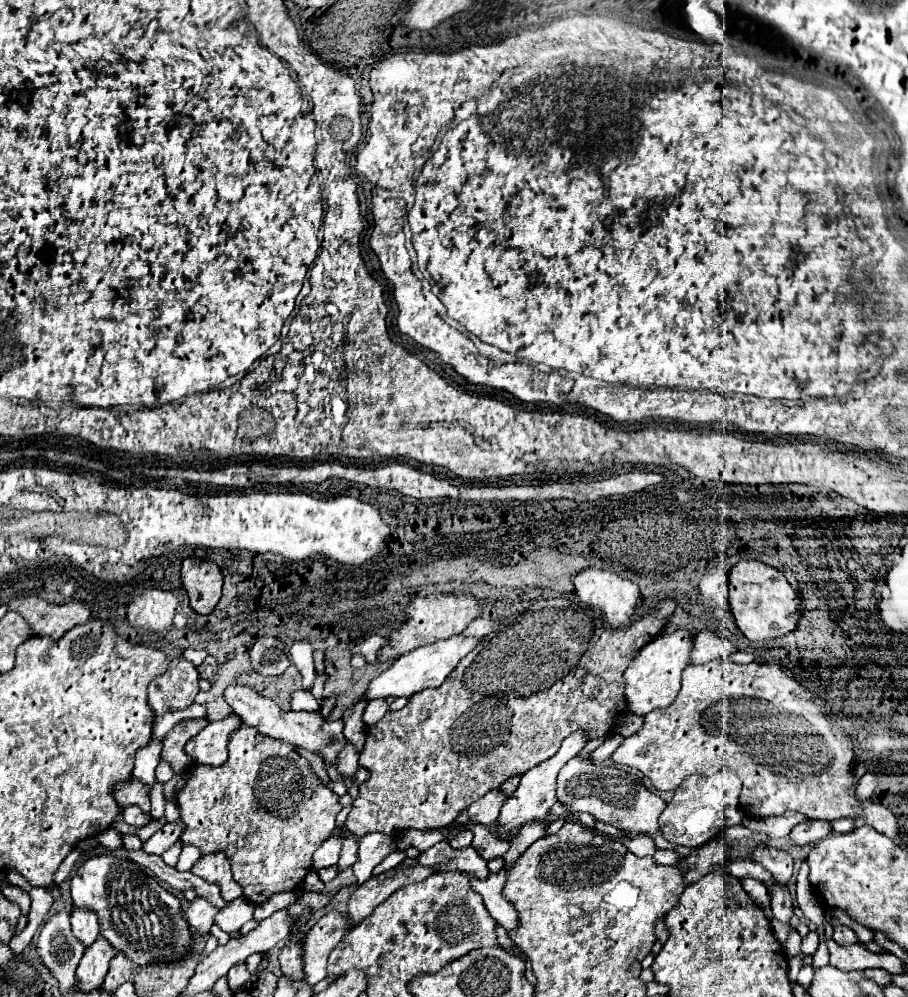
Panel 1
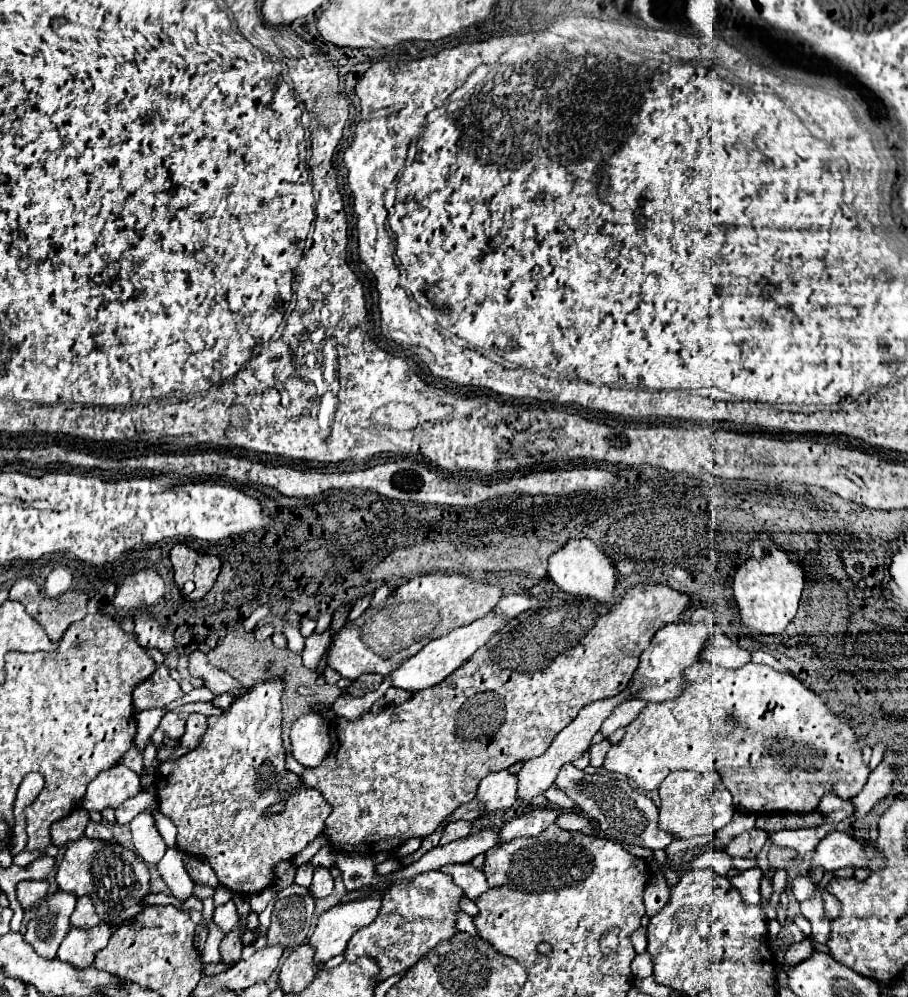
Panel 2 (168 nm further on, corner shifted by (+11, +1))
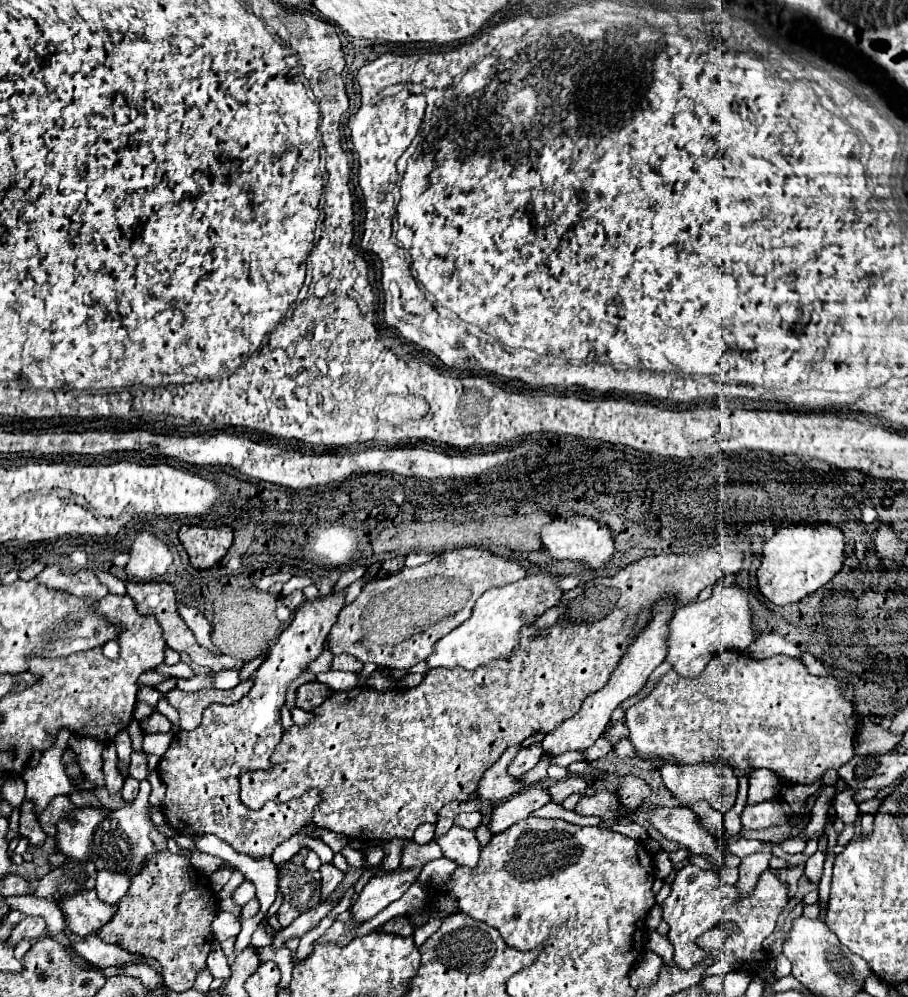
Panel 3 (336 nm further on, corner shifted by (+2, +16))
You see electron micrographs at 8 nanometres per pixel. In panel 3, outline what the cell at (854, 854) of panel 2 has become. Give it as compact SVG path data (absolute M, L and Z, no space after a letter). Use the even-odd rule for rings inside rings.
M846 792L836 794L836 798L834 798L834 808L836 808L838 820L842 820L846 826L854 826L854 824L856 824L858 806L856 806L854 802L846 802Z

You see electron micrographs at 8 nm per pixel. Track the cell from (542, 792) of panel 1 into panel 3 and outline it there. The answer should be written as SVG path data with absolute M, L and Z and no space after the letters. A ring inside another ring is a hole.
M660 602L658 604L658 608L654 610L654 616L652 616L652 622L644 628L642 636L638 636L638 640L626 650L626 656L622 658L622 664L618 664L618 668L610 676L608 684L604 688L600 688L598 692L594 692L592 696L588 696L578 714L568 718L554 732L546 734L546 738L542 740L544 756L550 756L554 760L556 756L560 756L560 754L564 754L568 750L586 750L602 736L614 708L618 708L622 700L638 694L644 688L644 684L648 682L652 670L658 664L664 662L664 656L666 656L666 620L672 614L674 614L674 604L672 602Z

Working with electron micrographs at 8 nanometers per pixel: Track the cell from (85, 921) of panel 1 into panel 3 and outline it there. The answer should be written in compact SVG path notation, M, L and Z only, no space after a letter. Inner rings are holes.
M100 870L94 890L102 902L116 904L126 894L128 886L130 886L130 876L118 876L118 874Z

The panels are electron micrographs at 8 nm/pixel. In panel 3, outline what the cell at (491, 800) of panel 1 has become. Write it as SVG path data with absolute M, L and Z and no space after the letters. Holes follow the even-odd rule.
M534 744L530 748L520 748L516 758L508 766L508 774L516 780L522 778L526 772L530 772L538 764L540 756L542 756L542 748L538 748L538 744Z

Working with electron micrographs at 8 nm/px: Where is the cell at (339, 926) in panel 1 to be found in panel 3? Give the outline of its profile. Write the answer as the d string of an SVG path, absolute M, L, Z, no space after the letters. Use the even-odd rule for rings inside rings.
M410 868L402 872L392 872L384 876L374 876L364 886L364 890L358 894L356 902L350 908L350 916L356 922L366 922L378 912L382 912L388 904L398 900L412 882L416 882L420 874L420 868Z

